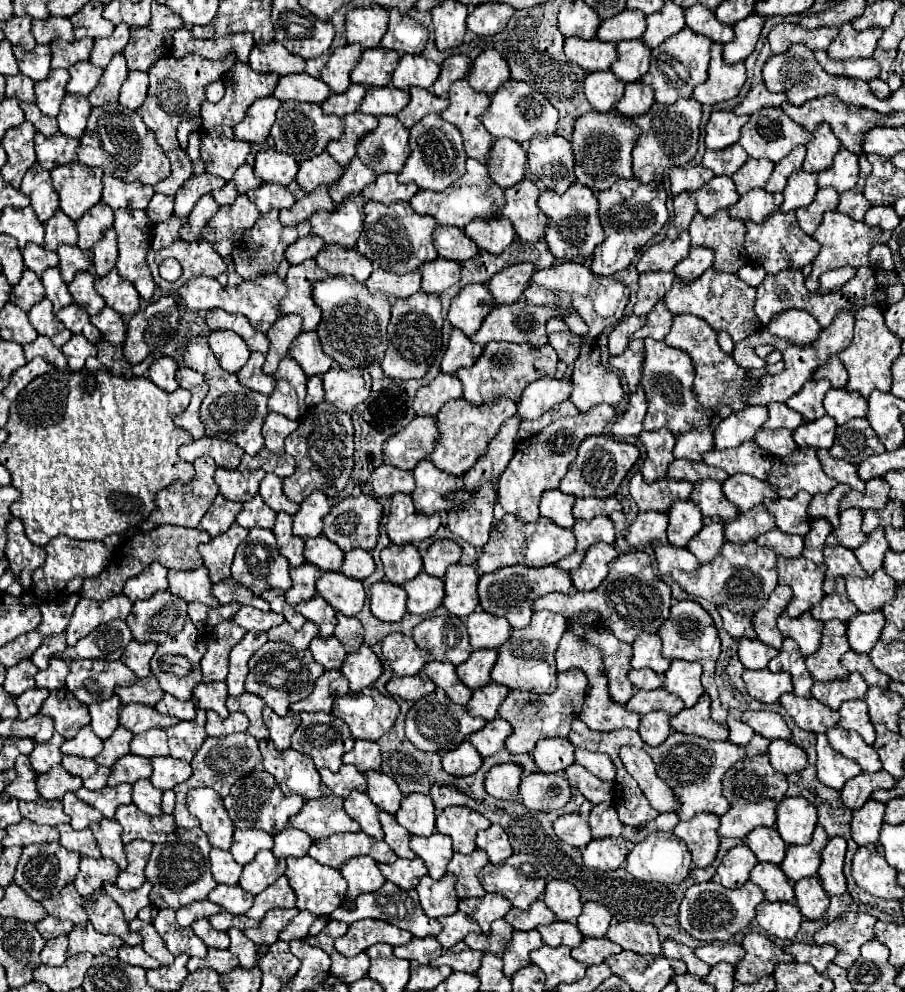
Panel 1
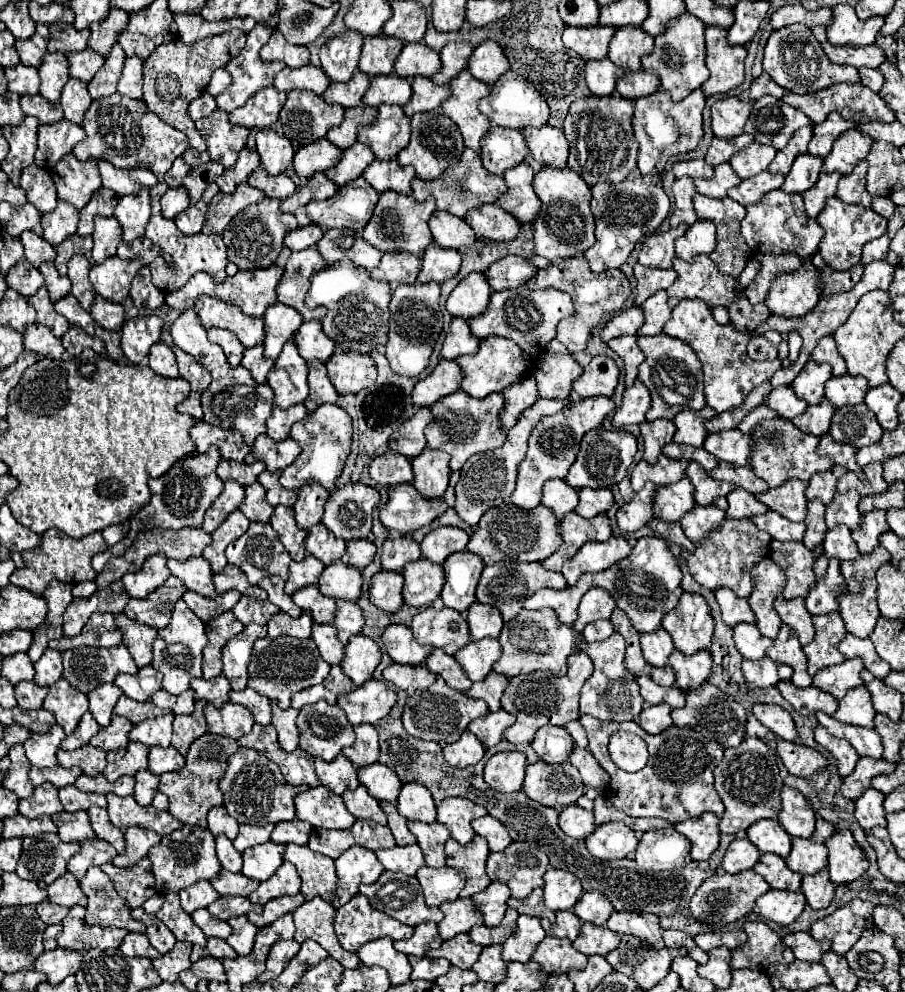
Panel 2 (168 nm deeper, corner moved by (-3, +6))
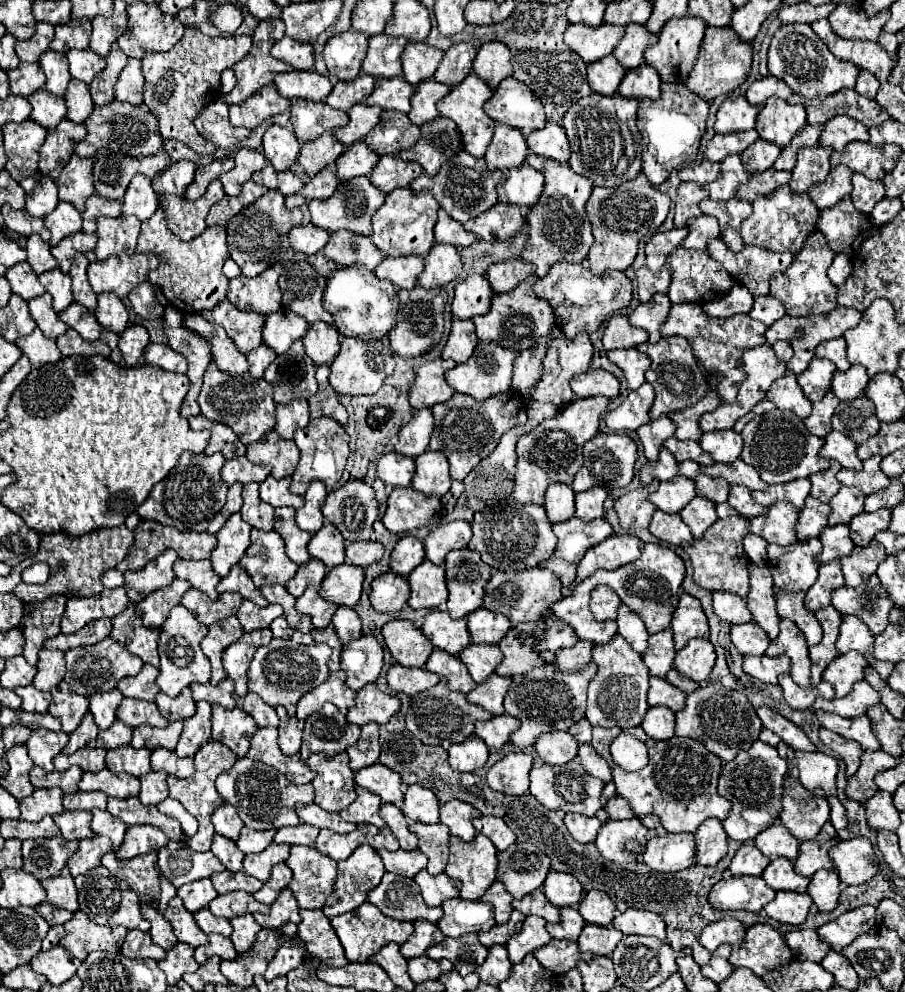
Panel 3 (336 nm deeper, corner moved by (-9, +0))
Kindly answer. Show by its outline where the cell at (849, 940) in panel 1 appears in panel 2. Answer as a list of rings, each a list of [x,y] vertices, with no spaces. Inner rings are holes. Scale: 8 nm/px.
[[[853,899],[845,907],[837,909],[829,917],[823,917],[811,925],[815,939],[829,939],[837,955],[845,955],[861,937],[861,933],[873,925],[875,905],[869,901]]]

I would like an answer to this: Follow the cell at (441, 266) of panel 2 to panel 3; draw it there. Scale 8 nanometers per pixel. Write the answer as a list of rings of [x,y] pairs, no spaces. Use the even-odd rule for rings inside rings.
[[[435,243],[425,257],[425,269],[419,275],[421,287],[445,287],[461,275],[461,259],[453,245]]]

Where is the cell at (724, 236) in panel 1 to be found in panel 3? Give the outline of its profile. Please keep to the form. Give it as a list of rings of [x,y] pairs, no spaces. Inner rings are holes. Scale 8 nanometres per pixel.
[[[705,199],[699,203],[699,209],[705,215],[713,215],[719,219],[721,225],[721,237],[725,243],[729,243],[729,249],[741,251],[743,247],[743,237],[741,237],[741,223],[749,217],[751,213],[751,203],[743,199],[727,199],[727,201],[711,201]]]

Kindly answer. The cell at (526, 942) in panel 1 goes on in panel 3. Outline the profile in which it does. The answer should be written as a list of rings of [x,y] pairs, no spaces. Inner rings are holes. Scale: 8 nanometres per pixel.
[[[529,915],[523,921],[523,927],[519,933],[515,933],[507,941],[507,951],[511,963],[519,963],[527,953],[533,953],[537,947],[543,947],[551,941],[549,931],[545,929],[545,919],[537,915]]]

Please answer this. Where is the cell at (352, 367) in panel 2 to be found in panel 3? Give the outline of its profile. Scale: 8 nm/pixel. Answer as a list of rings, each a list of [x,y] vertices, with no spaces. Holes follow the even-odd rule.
[[[341,337],[341,351],[331,363],[331,385],[337,393],[345,395],[373,395],[379,391],[379,387],[385,383],[385,379],[395,369],[393,351],[387,347],[387,337],[383,339],[371,339],[361,341],[353,337]]]

